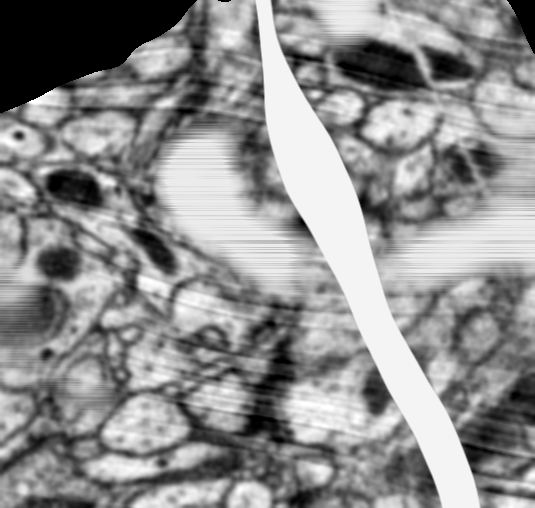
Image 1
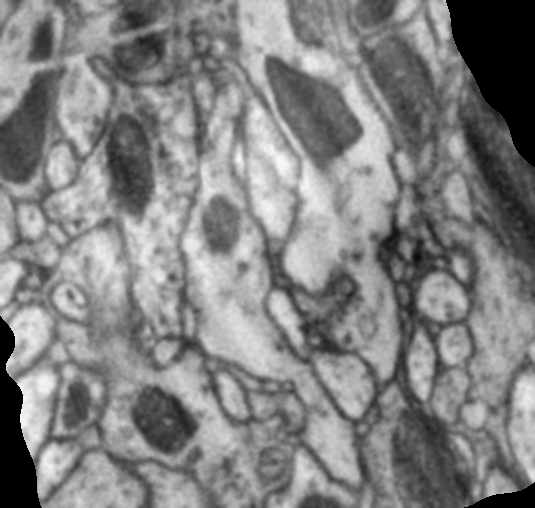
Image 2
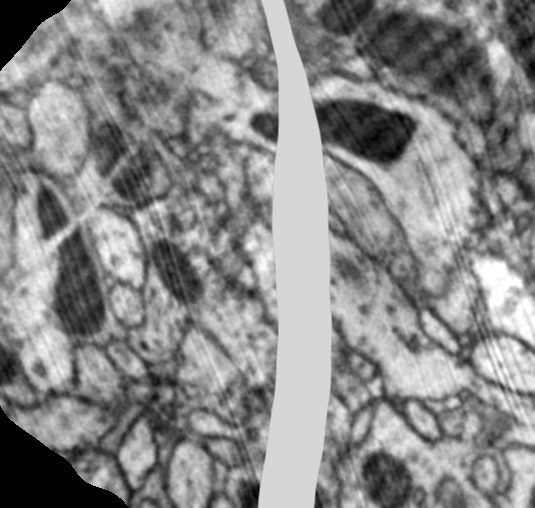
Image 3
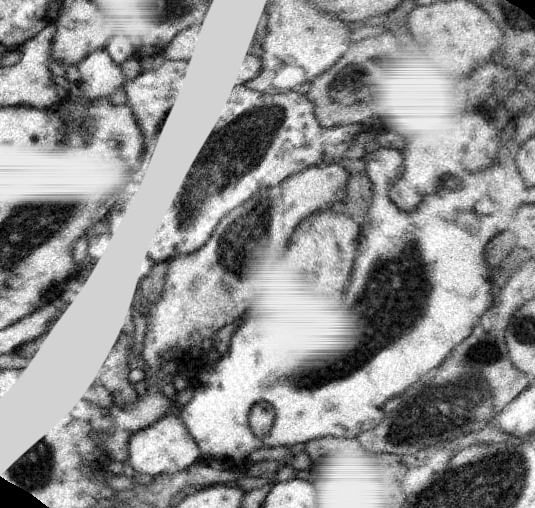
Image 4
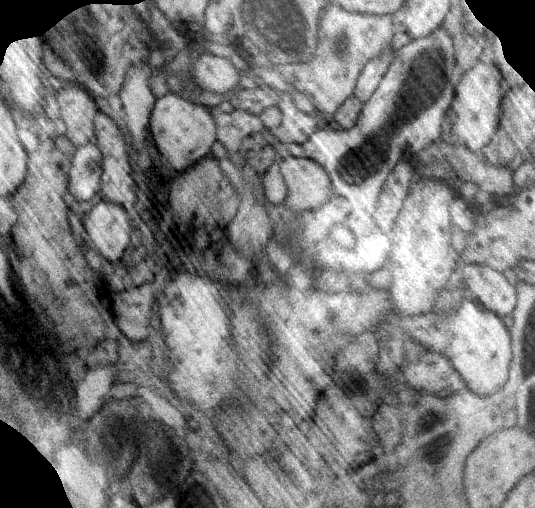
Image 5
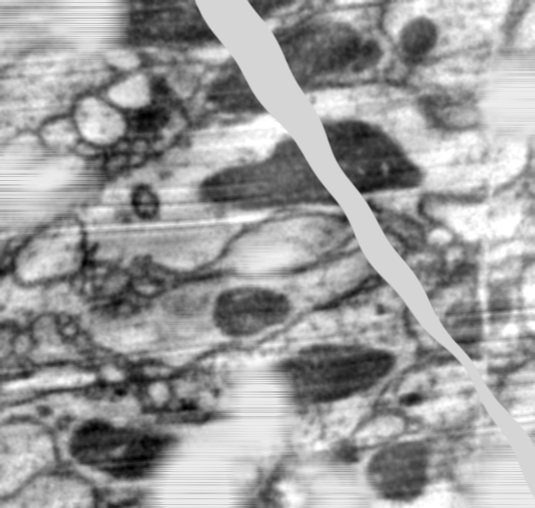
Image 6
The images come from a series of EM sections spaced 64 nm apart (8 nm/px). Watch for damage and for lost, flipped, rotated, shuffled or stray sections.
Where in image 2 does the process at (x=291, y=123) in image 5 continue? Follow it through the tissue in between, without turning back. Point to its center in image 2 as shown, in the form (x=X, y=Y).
(x=232, y=397)

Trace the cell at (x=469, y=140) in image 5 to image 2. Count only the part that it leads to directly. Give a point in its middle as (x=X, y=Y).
(x=21, y=344)

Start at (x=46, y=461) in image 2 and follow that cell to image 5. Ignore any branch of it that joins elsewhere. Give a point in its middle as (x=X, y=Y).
(x=428, y=5)

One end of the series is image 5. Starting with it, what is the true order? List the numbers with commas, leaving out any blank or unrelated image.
5, 1, 3, 2, 6, 4

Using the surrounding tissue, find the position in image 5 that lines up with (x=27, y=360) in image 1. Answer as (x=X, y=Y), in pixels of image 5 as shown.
(x=232, y=18)

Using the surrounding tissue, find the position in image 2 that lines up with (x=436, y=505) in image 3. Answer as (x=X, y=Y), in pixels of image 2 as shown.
(x=207, y=472)

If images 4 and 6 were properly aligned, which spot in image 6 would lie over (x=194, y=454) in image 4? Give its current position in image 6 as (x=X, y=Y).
(x=76, y=221)

